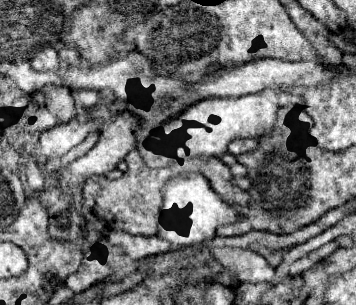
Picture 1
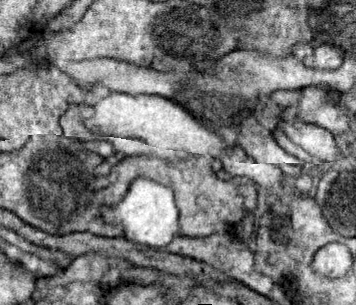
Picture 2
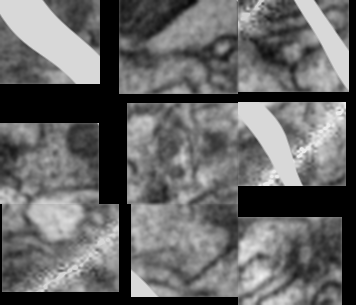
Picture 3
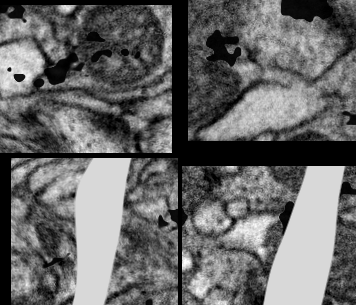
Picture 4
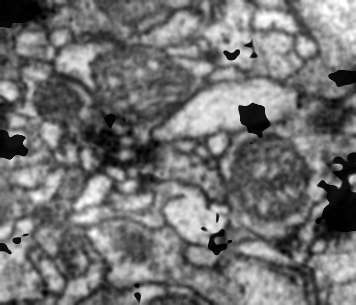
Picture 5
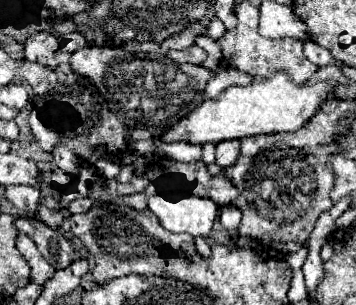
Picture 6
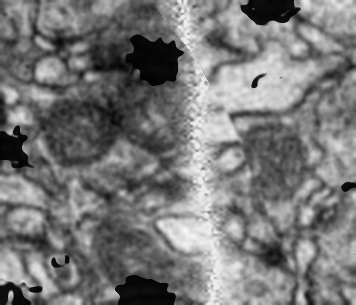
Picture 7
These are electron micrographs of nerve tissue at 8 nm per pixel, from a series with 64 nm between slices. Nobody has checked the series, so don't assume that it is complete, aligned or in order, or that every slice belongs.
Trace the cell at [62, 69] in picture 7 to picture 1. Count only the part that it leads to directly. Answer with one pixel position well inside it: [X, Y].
[48, 61]

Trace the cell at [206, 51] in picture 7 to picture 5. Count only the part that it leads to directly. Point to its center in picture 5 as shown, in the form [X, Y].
[231, 73]

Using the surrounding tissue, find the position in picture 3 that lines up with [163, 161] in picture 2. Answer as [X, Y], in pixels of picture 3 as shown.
[161, 63]

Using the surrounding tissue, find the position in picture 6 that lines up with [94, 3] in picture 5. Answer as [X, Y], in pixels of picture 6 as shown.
[105, 10]

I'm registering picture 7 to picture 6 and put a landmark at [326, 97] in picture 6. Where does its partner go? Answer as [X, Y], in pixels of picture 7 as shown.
[317, 75]

